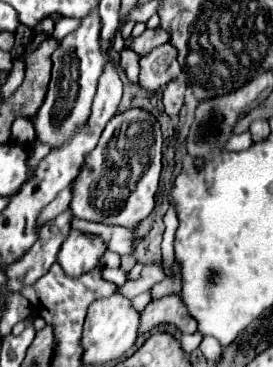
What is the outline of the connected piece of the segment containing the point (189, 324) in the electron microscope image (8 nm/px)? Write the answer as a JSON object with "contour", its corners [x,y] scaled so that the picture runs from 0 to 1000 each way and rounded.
{"contour":[[[608,804],[549,820],[520,847],[513,907],[535,907],[586,880],[637,880],[667,907],[711,907],[725,896],[718,869],[696,864],[659,804]]]}

